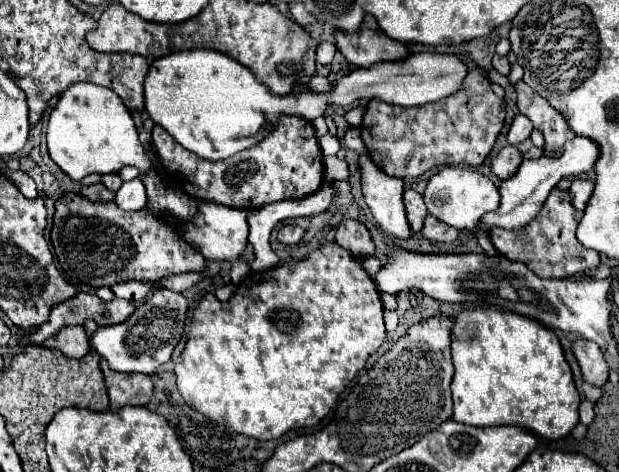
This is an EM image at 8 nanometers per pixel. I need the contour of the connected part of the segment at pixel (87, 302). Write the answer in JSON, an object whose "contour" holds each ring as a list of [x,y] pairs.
{"contour":[[[80,292],[78,296],[70,298],[68,302],[58,304],[50,312],[50,320],[42,324],[36,332],[24,336],[24,340],[30,340],[34,344],[42,344],[44,338],[54,336],[60,328],[70,324],[84,324],[86,318],[92,318],[98,326],[114,326],[126,322],[132,312],[136,310],[134,302],[114,298],[110,302],[100,300],[96,294]]]}

